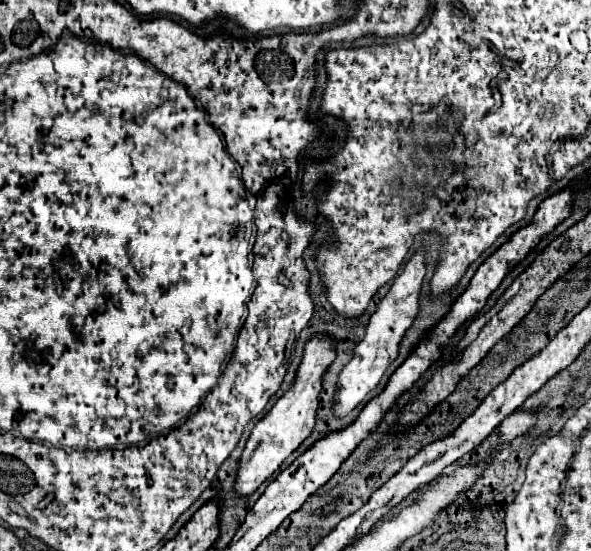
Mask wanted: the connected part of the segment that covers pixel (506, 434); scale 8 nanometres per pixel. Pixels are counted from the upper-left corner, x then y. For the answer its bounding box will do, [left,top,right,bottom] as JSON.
[498,409,536,445]

